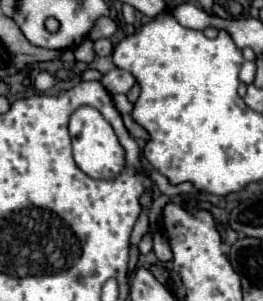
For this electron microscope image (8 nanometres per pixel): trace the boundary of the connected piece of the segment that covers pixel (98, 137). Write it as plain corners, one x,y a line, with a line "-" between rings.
79,107
69,121
69,133
73,139
73,157
77,167
93,179
115,179
125,169
125,149
121,147
113,127
93,107

